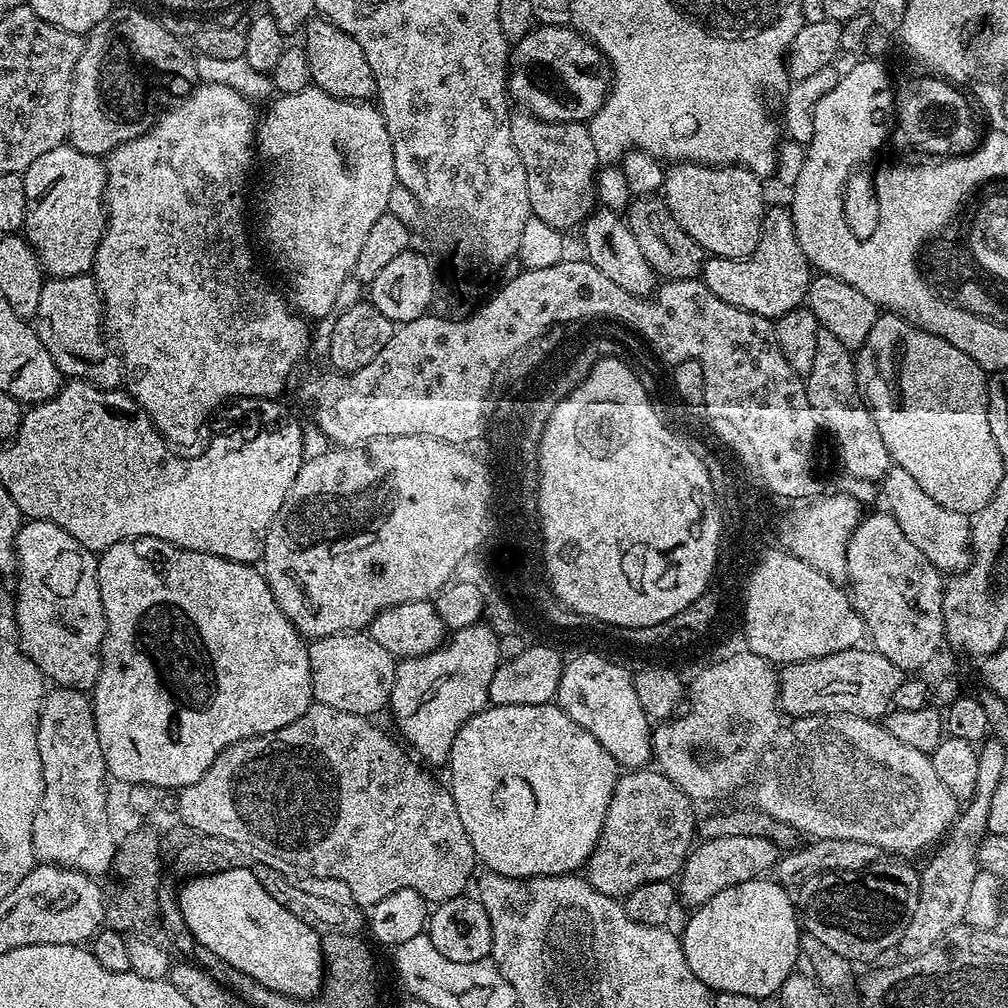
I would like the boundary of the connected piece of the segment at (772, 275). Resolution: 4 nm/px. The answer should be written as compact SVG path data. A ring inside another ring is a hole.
M769 207L765 211L764 228L760 231L758 246L754 246L754 254L744 260L713 256L705 259L702 269L705 286L718 294L722 302L730 302L730 306L738 310L746 310L771 321L805 303L813 275L806 254L802 254L802 246L798 246L798 234L787 207Z

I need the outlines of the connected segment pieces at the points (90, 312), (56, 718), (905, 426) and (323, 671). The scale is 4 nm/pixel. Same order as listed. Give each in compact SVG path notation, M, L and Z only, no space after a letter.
M91 275L45 279L34 321L38 338L42 338L42 346L50 350L58 370L65 377L84 380L95 388L116 390L121 387L124 370L119 355L108 356L109 341L102 327L103 319L100 293L96 291L96 282Z
M52 686L45 691L44 705L40 707L40 721L36 731L38 754L42 758L44 789L34 814L32 841L37 861L58 864L61 868L73 868L93 878L100 878L112 867L118 845L118 836L112 833L108 821L108 796L104 793L106 769L102 746L98 742L96 716L92 713L92 701L87 691L79 688Z
M895 314L877 315L874 330L870 330L867 351L872 351L880 376L888 383L888 409L877 419L878 434L886 446L893 465L906 470L922 486L930 498L946 510L975 514L994 498L1002 478L1006 475L1006 458L990 434L988 417L988 376L983 368L962 354L958 346L950 346L942 338L916 328Z
M363 631L343 632L337 636L323 636L317 640L312 640L307 645L308 661L310 662L310 682L312 683L312 699L315 703L325 704L326 706L334 706L334 710L346 710L346 714L354 714L355 716L375 717L375 712L380 712L389 707L392 691L394 690L394 682L396 681L396 665L397 657L390 654L390 650L385 650L383 646L378 646L378 642L374 642L374 638L365 634Z

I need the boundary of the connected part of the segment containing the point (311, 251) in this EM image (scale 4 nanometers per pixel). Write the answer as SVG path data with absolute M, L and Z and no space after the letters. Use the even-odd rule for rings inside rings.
M309 86L298 94L281 95L276 99L280 100L273 102L272 109L265 116L263 113L256 129L259 159L261 156L272 167L272 185L269 186L268 193L264 196L264 232L268 235L273 250L284 259L284 272L288 275L289 280L287 291L290 293L291 303L301 316L315 321L314 319L320 320L323 316L331 317L333 315L332 307L336 304L336 295L343 290L348 276L350 280L356 271L356 259L358 254L362 254L362 242L366 242L366 234L370 234L374 222L378 222L378 218L382 218L387 213L390 190L394 190L398 186L394 174L394 154L390 134L386 130L384 118L375 103L334 98L315 86Z

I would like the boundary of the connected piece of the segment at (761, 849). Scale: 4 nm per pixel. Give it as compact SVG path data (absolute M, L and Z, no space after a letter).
M734 834L734 838L701 839L689 852L684 867L678 877L678 896L691 906L699 906L710 902L714 894L726 890L730 886L738 886L738 882L759 880L775 869L777 860L782 855L781 849L766 838L746 838L743 834Z

